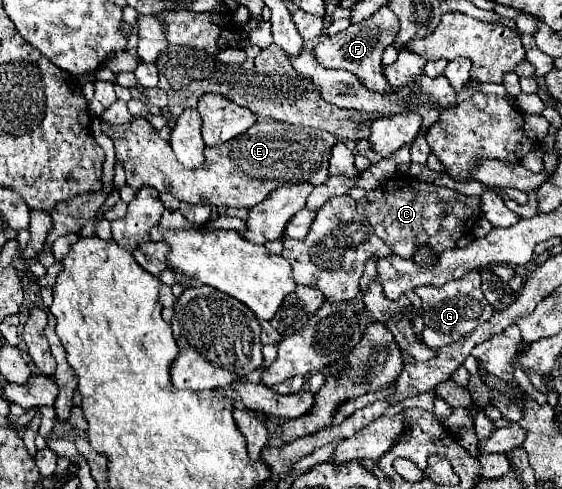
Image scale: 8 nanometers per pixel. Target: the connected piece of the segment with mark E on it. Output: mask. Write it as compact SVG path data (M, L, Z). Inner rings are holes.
M144 117L132 119L124 127L108 127L106 123L102 123L102 129L114 139L116 159L122 161L126 171L126 183L134 191L148 185L156 191L168 191L184 203L204 203L210 207L250 209L262 203L282 185L294 185L304 181L310 185L322 185L328 179L330 151L338 143L332 133L312 127L296 127L280 121L254 123L236 139L216 147L206 147L204 165L192 171L184 169L176 161L170 145L154 133L152 125Z

